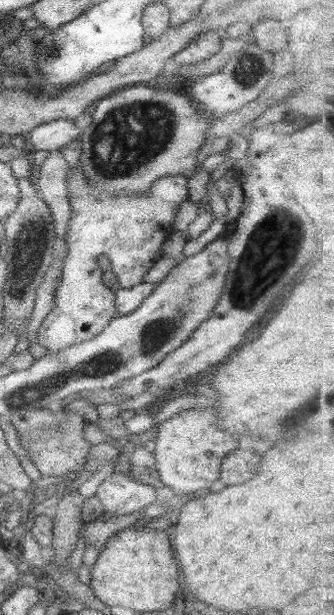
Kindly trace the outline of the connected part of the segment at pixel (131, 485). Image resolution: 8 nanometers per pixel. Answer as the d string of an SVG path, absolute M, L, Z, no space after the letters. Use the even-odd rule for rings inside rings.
M113 473L98 486L95 497L104 513L120 516L152 505L157 500L157 490L158 486L141 483L130 475Z

